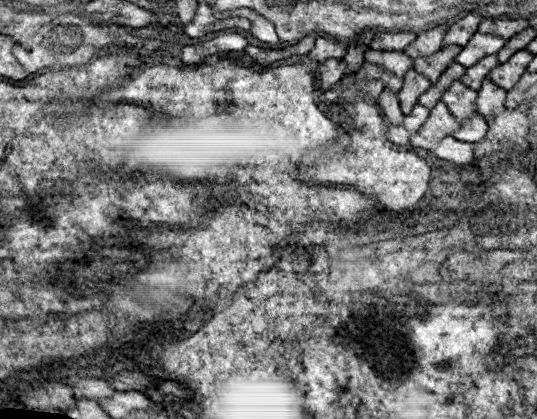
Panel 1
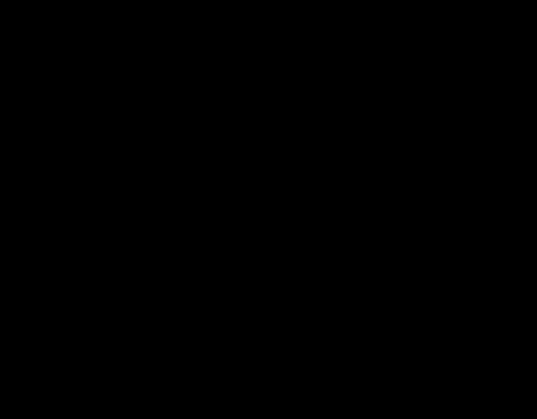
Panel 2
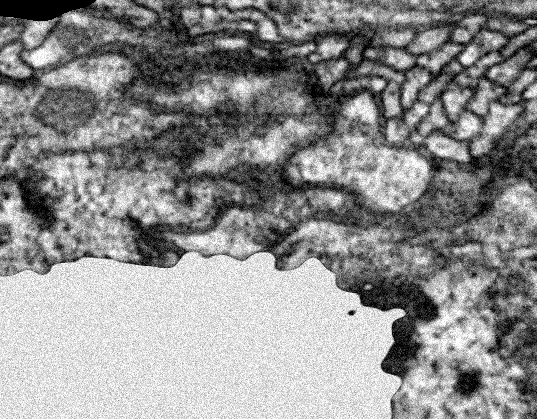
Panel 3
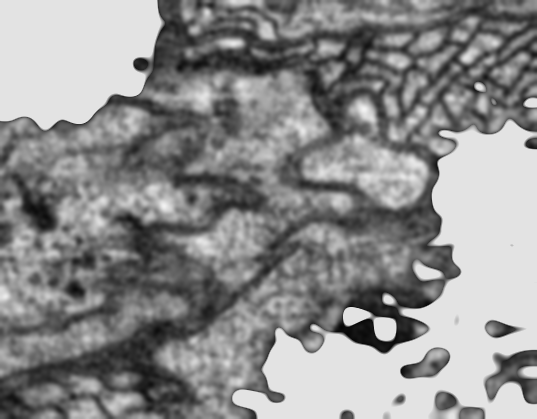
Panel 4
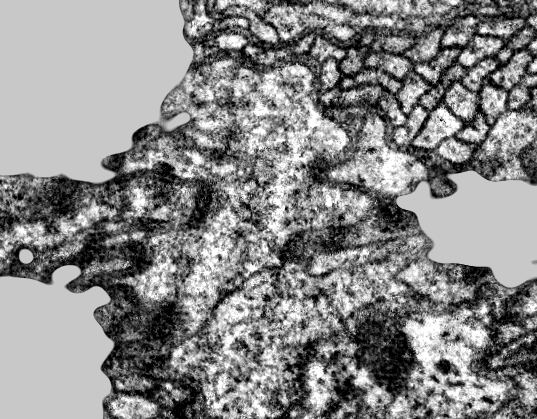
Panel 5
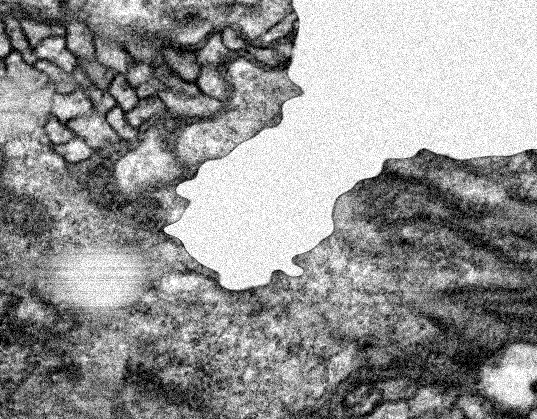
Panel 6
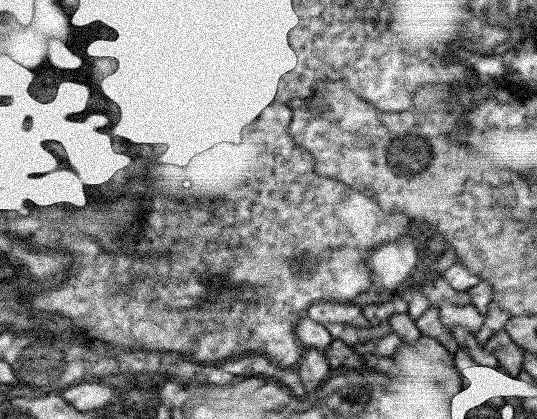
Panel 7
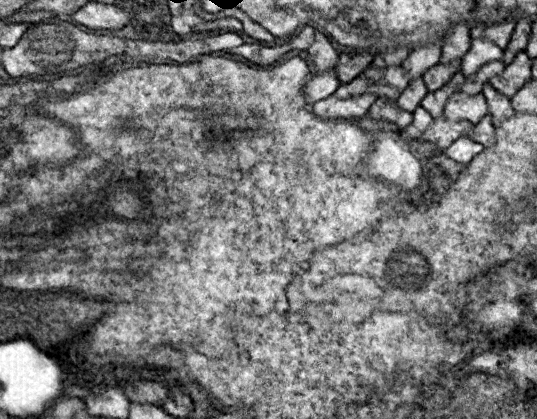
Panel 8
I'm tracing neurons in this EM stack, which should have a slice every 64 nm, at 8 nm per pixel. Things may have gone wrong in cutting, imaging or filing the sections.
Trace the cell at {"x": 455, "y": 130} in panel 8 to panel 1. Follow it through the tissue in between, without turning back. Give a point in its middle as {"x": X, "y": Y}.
{"x": 440, "y": 124}

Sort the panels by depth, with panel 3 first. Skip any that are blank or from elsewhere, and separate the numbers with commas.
3, 4, 1, 5, 6, 8, 7

